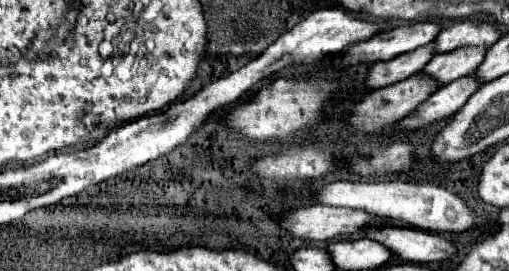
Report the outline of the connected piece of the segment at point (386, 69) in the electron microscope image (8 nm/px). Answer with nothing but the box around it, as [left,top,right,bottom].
[367,41,435,89]

